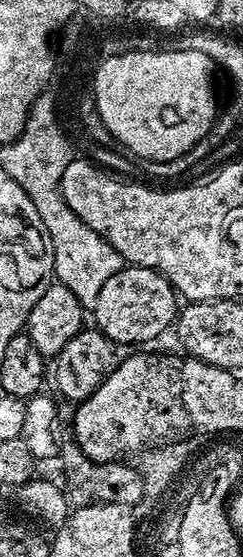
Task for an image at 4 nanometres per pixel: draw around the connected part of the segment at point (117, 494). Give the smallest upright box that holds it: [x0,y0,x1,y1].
[56,440,147,509]

